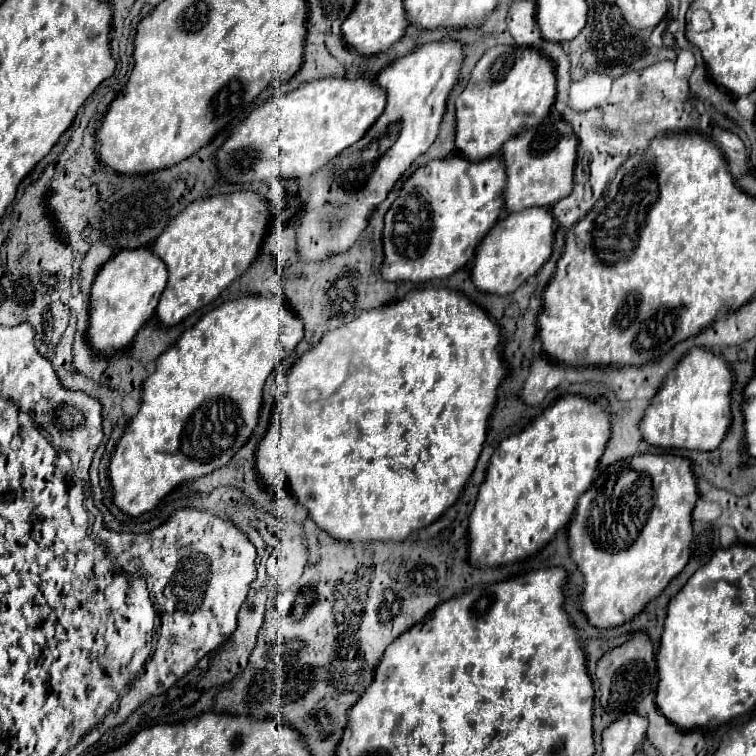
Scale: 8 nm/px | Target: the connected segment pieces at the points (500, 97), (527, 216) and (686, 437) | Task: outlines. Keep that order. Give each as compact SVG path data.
M507 45L491 47L475 65L467 87L457 97L455 145L461 151L461 155L465 155L469 161L495 157L501 153L501 147L509 137L521 133L523 129L539 125L547 117L553 103L555 103L555 67L551 65L549 57L543 57L539 49L507 47Z
M535 207L505 215L479 243L471 269L473 285L487 293L497 295L513 293L521 283L533 277L551 257L553 243L555 243L555 217L549 209Z
M693 347L667 375L661 389L647 407L641 421L643 439L655 447L699 451L717 449L731 427L733 383L735 373L721 355L705 347Z

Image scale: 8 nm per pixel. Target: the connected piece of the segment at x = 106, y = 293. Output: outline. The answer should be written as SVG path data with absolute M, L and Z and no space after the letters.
M149 247L123 249L111 257L111 261L99 269L91 289L87 337L93 349L107 355L127 349L141 325L155 313L165 283L167 267Z

